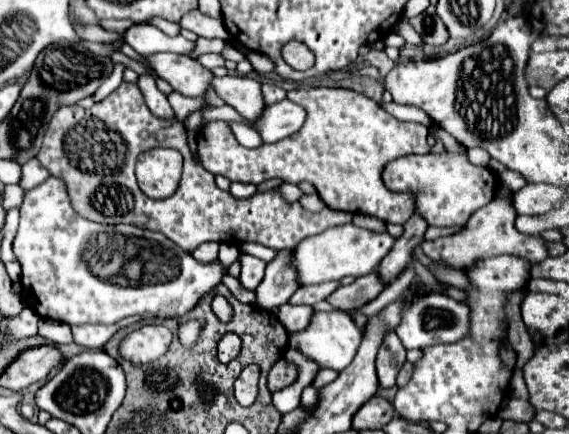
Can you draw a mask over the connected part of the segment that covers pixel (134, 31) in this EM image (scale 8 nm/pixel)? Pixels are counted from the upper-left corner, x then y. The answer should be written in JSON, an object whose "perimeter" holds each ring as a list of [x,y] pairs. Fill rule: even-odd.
{"perimeter":[[[131,25],[125,31],[125,43],[129,43],[141,55],[153,55],[159,51],[173,51],[173,53],[191,53],[195,41],[185,39],[183,35],[167,37],[153,25]]]}

